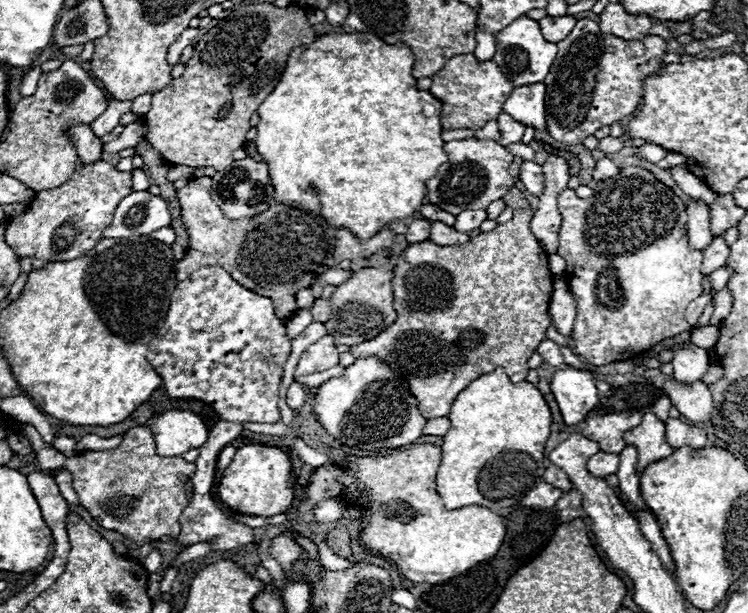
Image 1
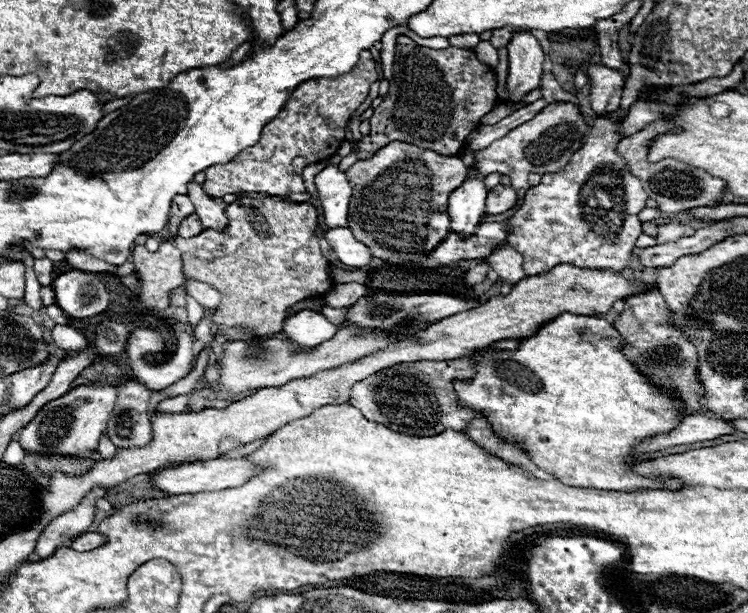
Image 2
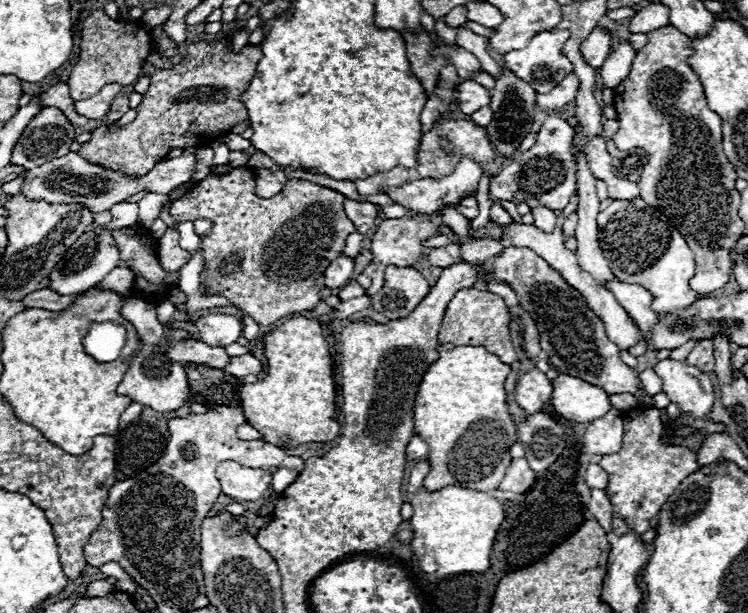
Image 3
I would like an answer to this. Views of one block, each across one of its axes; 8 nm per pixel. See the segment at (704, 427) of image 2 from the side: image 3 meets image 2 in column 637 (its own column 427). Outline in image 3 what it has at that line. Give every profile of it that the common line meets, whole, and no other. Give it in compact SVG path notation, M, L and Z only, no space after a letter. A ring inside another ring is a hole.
M416 434L412 436L412 440L408 442L408 446L406 446L406 456L410 458L410 460L414 460L414 458L424 458L428 454L428 446L424 444L424 440L420 440Z

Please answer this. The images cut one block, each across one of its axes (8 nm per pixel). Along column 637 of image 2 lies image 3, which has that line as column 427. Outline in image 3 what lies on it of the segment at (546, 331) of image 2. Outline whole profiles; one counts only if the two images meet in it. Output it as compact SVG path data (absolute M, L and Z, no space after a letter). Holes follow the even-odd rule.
M440 344L440 358L428 366L422 382L418 386L418 396L414 400L414 434L424 438L428 444L428 464L430 472L424 478L424 488L436 492L450 484L470 486L472 490L496 490L502 482L508 462L512 460L508 448L518 440L516 426L506 406L504 382L510 372L510 366L500 362L496 354L488 352L482 346L452 346Z

